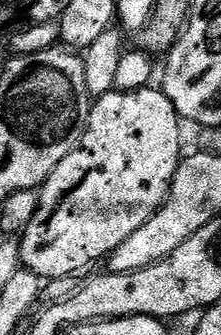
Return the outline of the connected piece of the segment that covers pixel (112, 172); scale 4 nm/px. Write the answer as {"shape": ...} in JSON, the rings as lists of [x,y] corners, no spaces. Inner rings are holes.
{"shape":[[[152,89],[113,92],[95,99],[94,105],[87,111],[86,125],[78,144],[39,187],[38,208],[18,238],[23,269],[37,274],[42,280],[79,275],[79,270],[86,269],[91,262],[107,259],[116,251],[118,244],[134,236],[134,232],[138,232],[138,228],[142,228],[142,224],[146,224],[146,220],[150,220],[150,216],[163,206],[182,161],[182,119],[163,89]]]}

